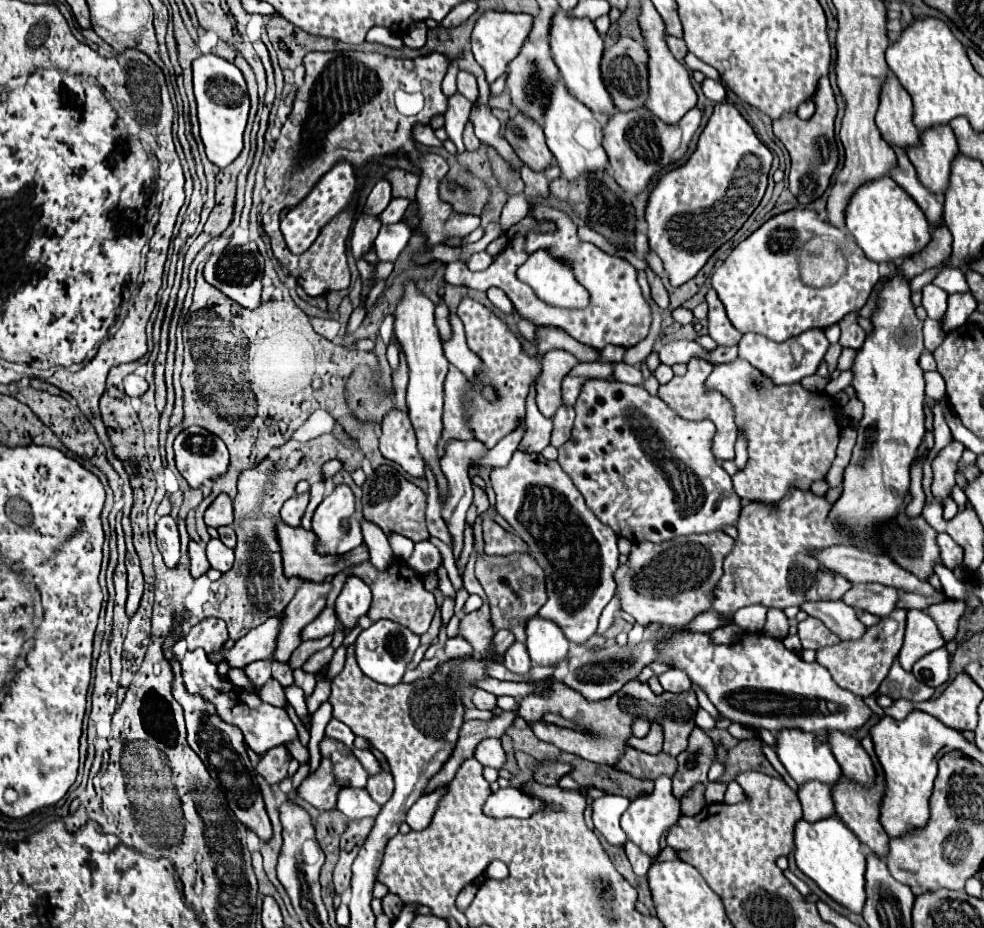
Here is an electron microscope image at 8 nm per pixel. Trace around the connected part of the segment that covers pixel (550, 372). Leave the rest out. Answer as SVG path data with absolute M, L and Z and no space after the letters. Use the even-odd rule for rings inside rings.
M552 349L542 357L542 399L538 399L538 405L544 417L552 417L562 405L560 383L576 363L576 357L562 349Z

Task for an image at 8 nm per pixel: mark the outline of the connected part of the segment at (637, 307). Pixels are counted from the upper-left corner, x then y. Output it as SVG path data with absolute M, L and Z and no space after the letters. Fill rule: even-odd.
M536 205L534 213L536 219L552 219L558 225L556 233L530 233L526 237L516 237L510 239L506 249L494 257L492 265L482 272L472 272L467 265L461 261L455 261L447 264L445 279L448 283L457 286L467 286L478 291L486 291L488 287L500 287L504 293L514 303L516 313L520 313L524 319L536 323L536 325L554 325L562 327L568 331L574 339L580 343L586 343L596 349L604 349L608 343L612 345L622 345L622 347L632 347L638 341L642 341L648 335L650 329L650 305L644 301L640 285L638 285L638 271L624 259L608 255L606 251L598 249L592 243L582 243L576 237L576 225L570 221L570 217L558 209L546 207L546 205ZM536 249L550 249L554 255L566 259L572 263L576 277L580 283L590 291L590 305L580 311L568 311L568 309L556 309L548 307L546 303L538 301L538 297L532 293L528 285L522 285L516 277L516 269L528 259L528 255Z

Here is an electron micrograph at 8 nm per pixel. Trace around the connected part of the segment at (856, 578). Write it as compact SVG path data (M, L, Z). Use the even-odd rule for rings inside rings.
M832 545L832 547L824 547L824 549L818 549L818 551L812 551L814 559L828 571L836 573L836 575L842 575L846 577L850 583L858 585L858 583L882 583L882 585L890 585L890 587L896 587L896 589L902 589L902 591L908 591L908 593L918 593L918 595L924 595L924 597L934 597L934 595L942 595L944 601L950 601L944 593L940 593L938 589L934 589L928 581L922 581L918 579L916 575L912 575L910 571L906 571L904 567L900 567L894 559L890 557L882 557L882 555L872 555L868 551L856 551L854 547L850 545Z

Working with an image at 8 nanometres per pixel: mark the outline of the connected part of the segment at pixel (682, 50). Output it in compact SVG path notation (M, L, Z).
M666 37L666 43L668 43L668 49L670 49L670 53L682 63L682 59L684 59L684 55L686 55L686 47L684 47L684 41L682 39L676 39L676 37Z

